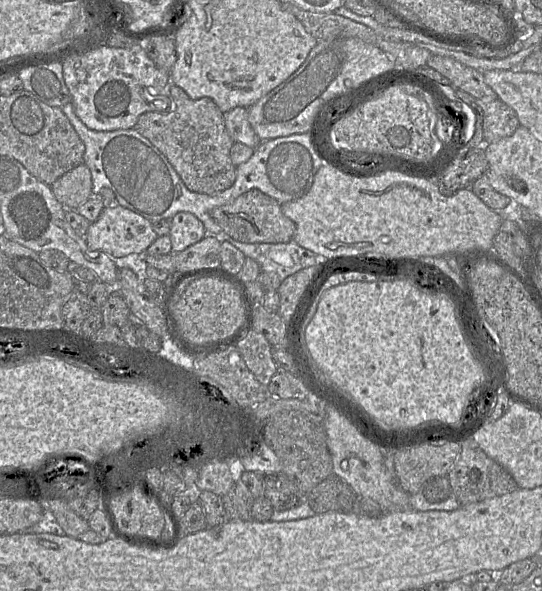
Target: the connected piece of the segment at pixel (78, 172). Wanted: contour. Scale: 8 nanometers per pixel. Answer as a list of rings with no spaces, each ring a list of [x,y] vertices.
[[[82,163],[58,178],[50,186],[56,199],[66,209],[76,209],[92,195],[92,176]]]

